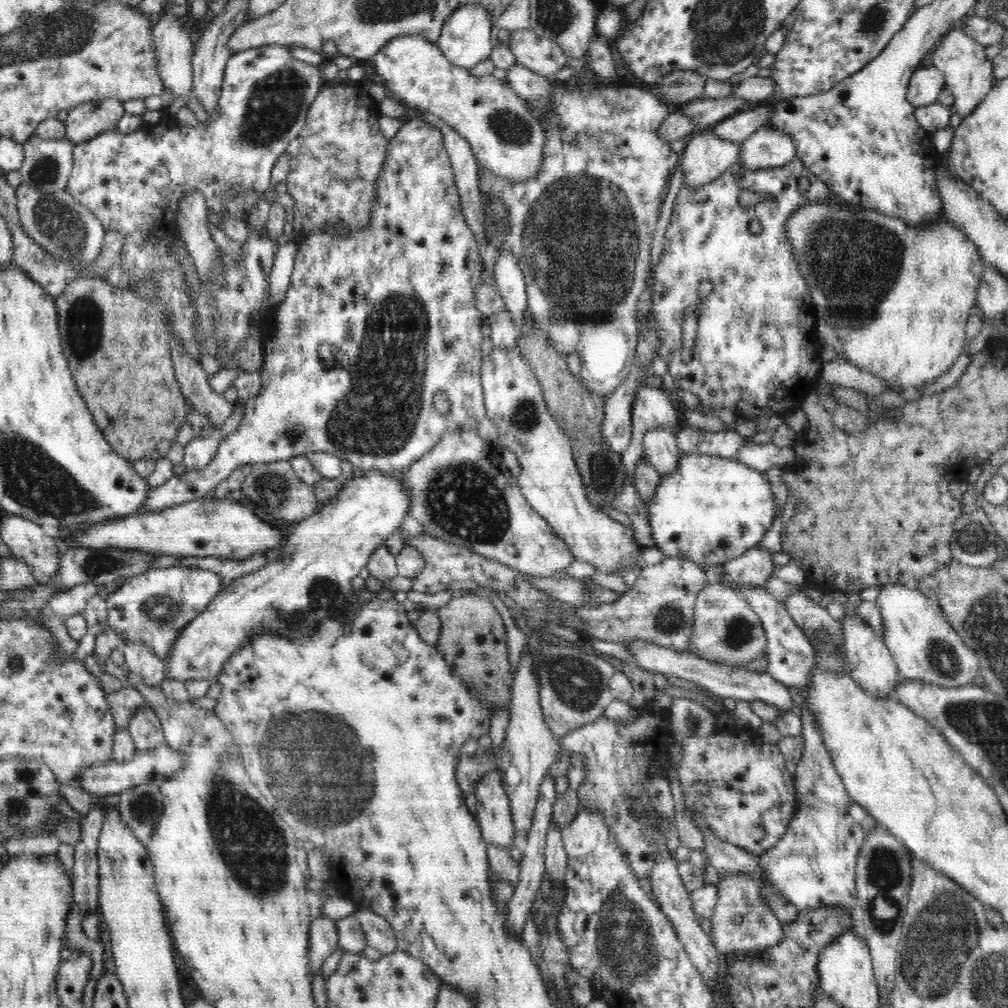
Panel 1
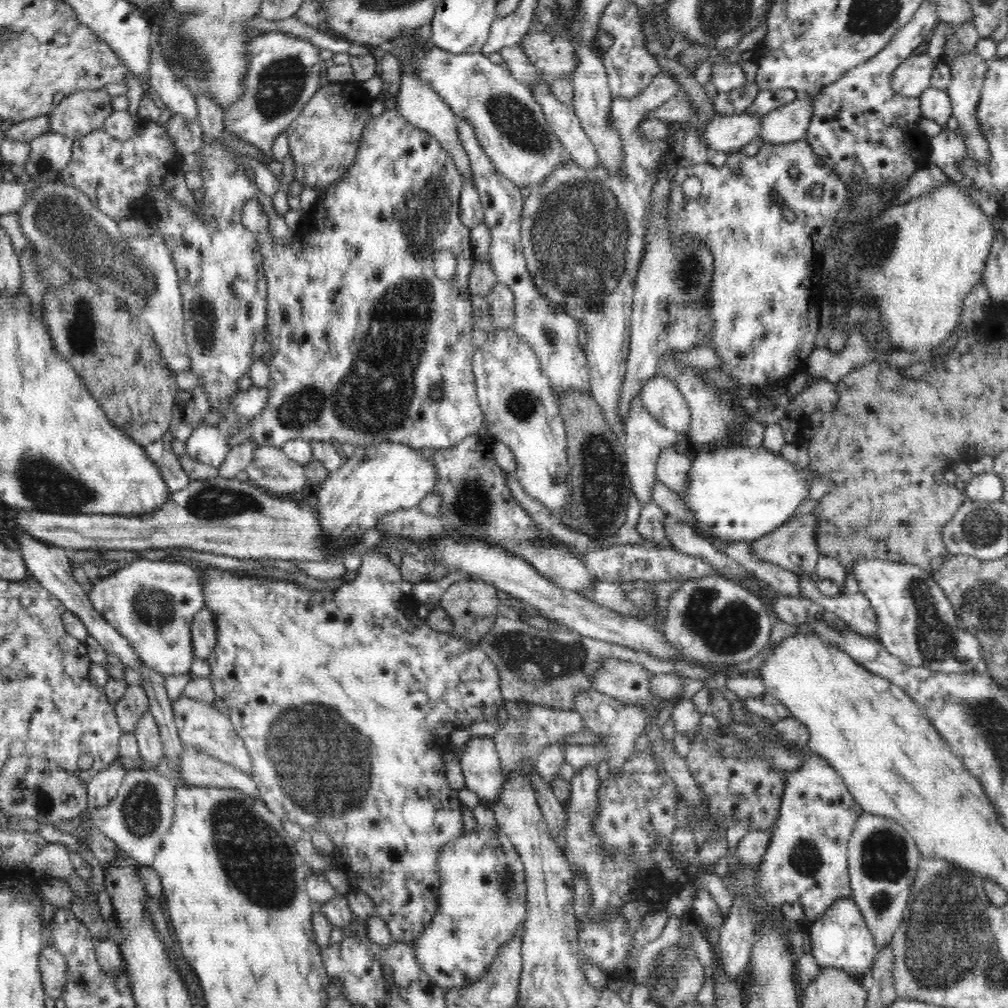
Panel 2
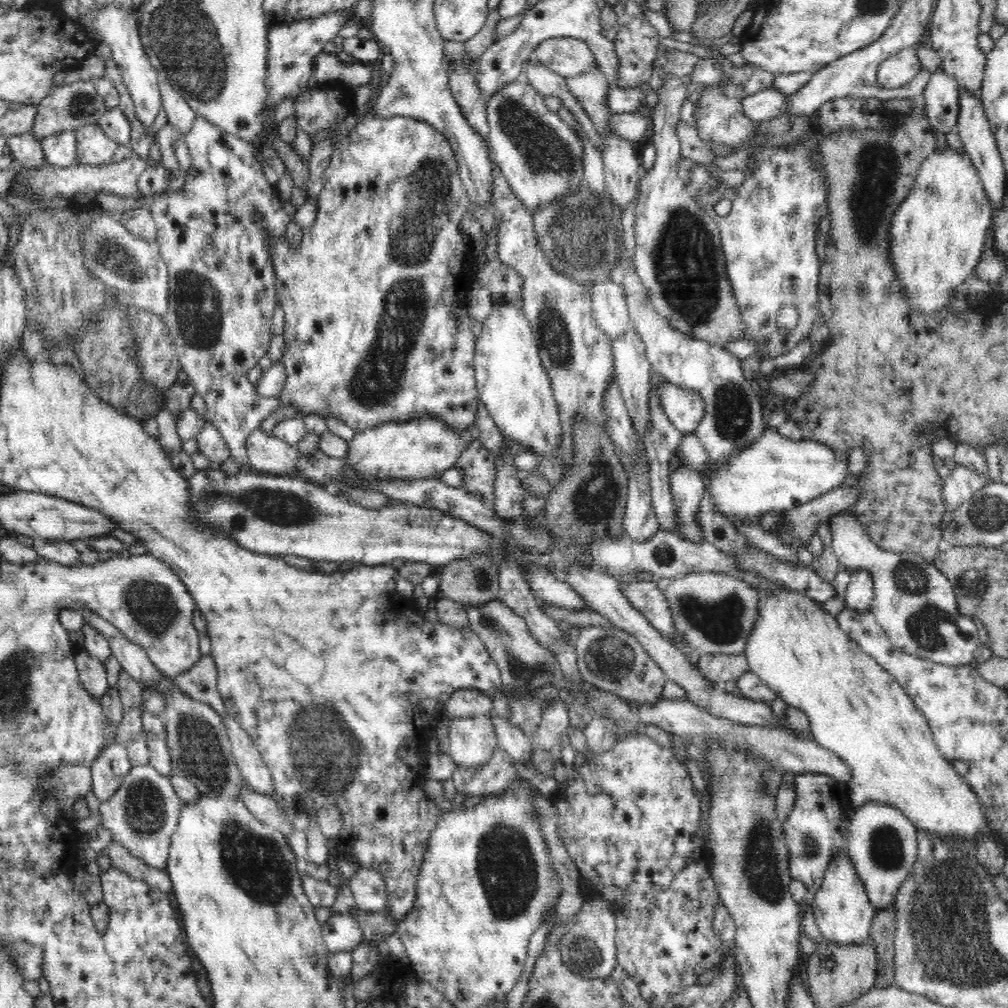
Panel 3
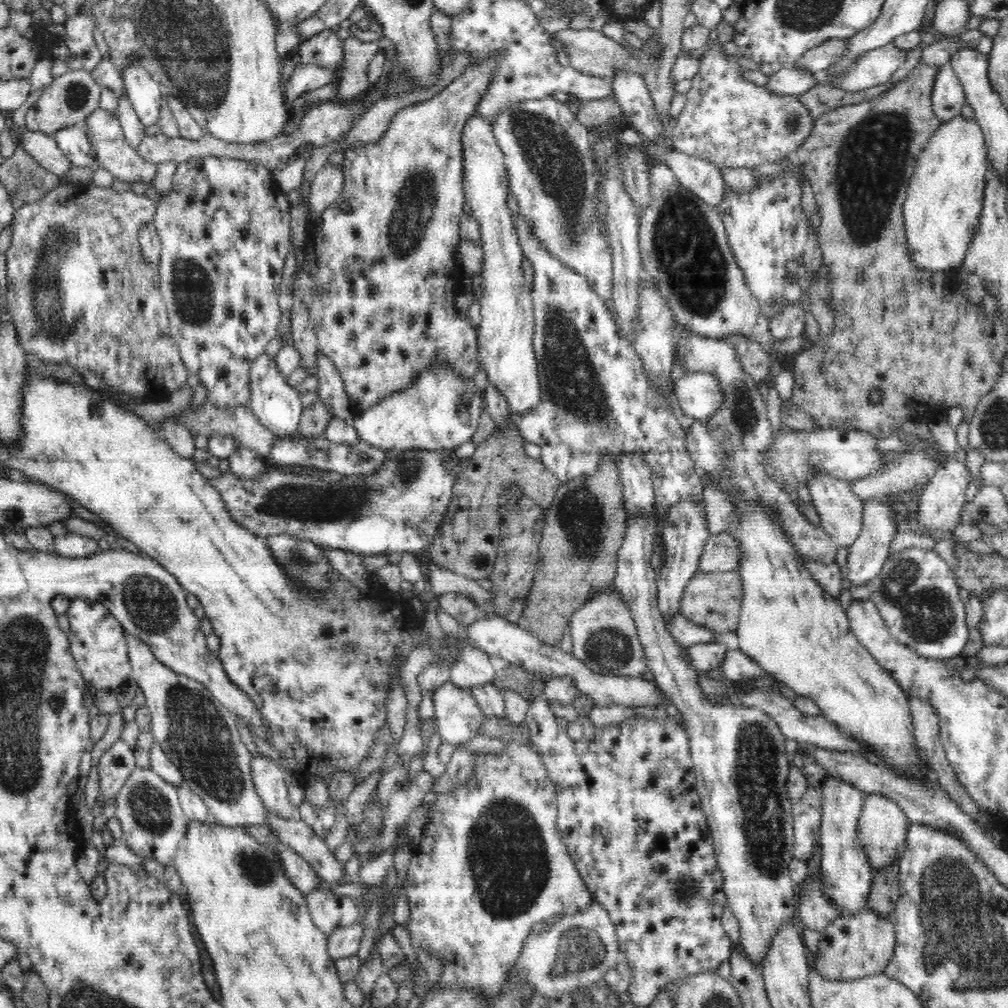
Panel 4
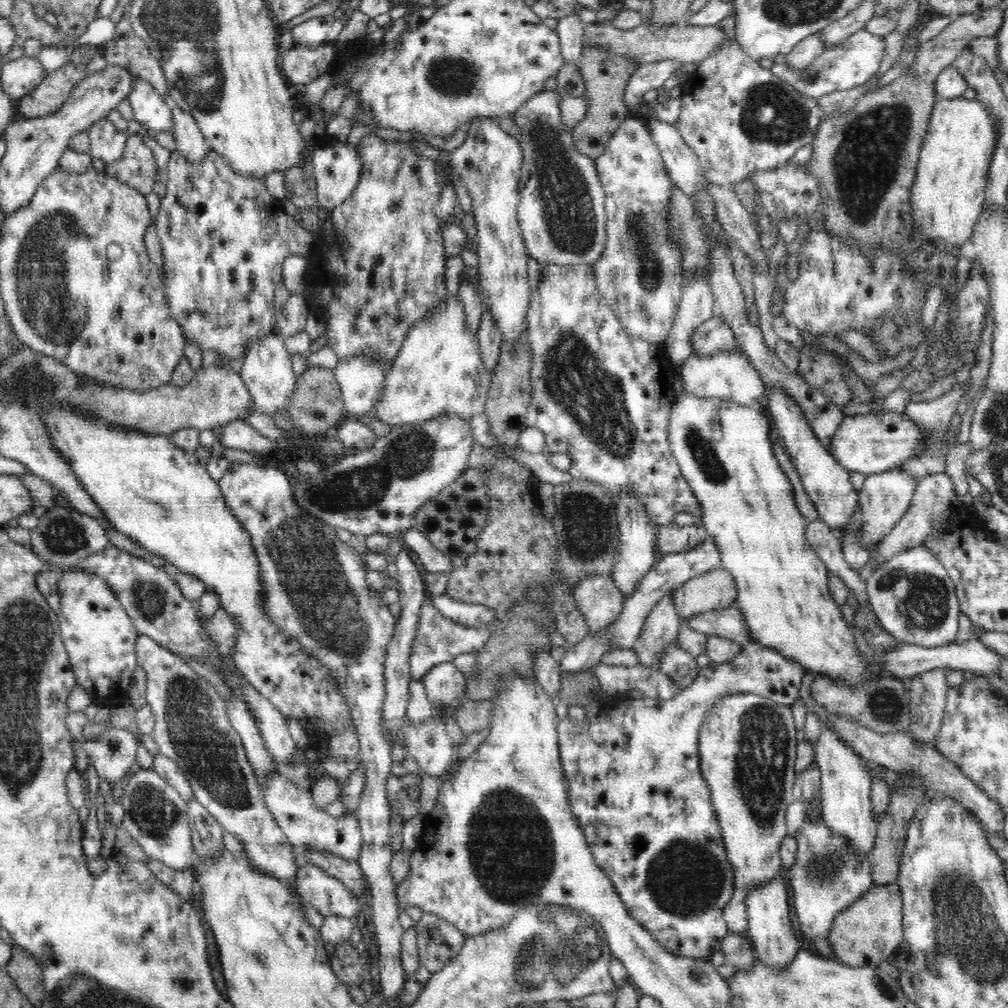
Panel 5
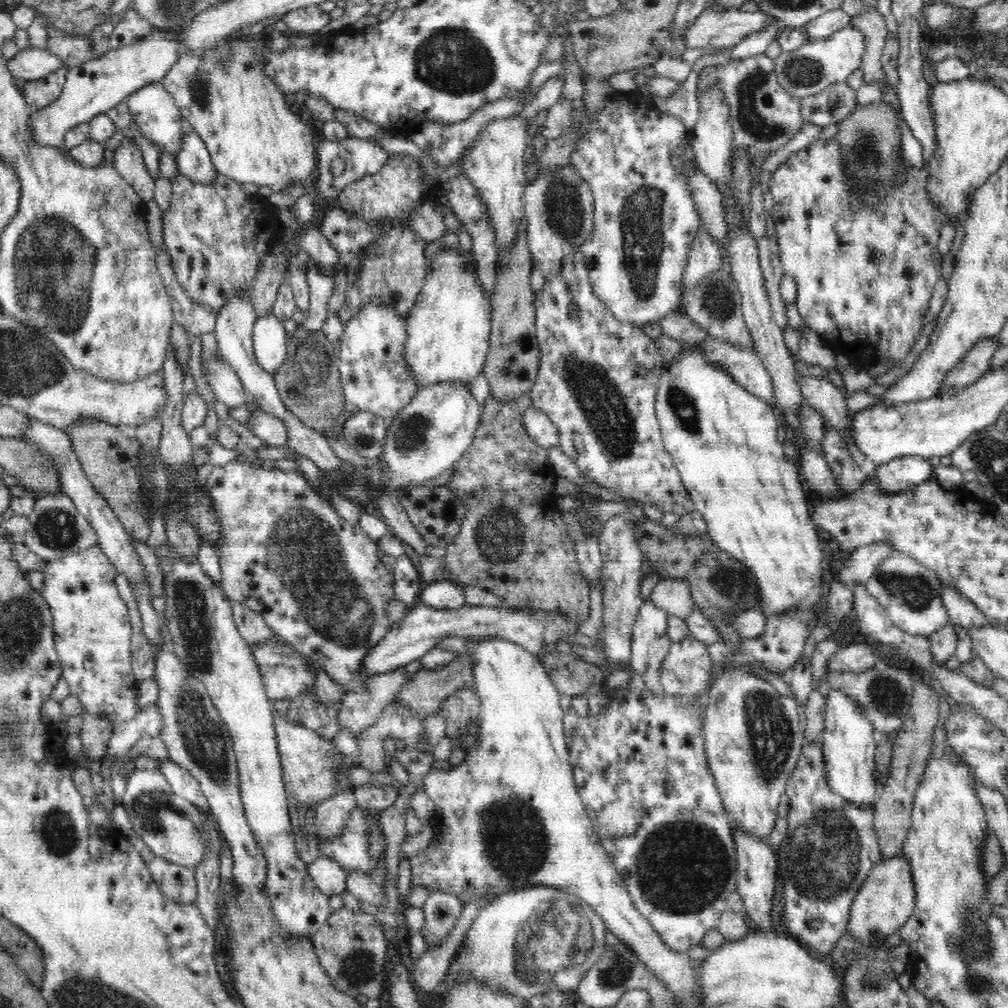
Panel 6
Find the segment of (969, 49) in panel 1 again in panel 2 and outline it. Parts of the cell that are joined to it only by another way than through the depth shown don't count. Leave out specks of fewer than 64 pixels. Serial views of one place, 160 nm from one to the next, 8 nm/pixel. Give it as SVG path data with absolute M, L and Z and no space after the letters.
M964 52L964 54L954 56L952 60L946 62L946 65L950 67L951 74L947 91L952 101L952 117L958 121L960 131L962 131L962 139L964 139L964 143L968 145L968 157L980 163L988 163L991 160L989 144L987 144L976 114L976 112L978 112L980 95L989 63L990 61L984 60L977 52Z

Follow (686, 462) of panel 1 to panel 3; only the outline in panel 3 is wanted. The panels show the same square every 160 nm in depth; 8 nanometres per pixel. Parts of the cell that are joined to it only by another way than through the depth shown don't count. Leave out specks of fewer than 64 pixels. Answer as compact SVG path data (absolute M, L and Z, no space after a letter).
M767 428L756 442L732 456L718 472L708 470L706 492L718 513L730 522L758 524L761 516L772 511L789 511L802 503L839 487L846 480L848 459L840 451L814 440L792 440Z

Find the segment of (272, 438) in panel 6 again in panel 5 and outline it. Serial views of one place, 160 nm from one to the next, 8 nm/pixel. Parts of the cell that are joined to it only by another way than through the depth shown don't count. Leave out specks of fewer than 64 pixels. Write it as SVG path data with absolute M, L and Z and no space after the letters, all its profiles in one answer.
M233 420L223 428L220 443L225 448L236 448L261 456L277 448L270 437L258 432L247 421L240 420Z

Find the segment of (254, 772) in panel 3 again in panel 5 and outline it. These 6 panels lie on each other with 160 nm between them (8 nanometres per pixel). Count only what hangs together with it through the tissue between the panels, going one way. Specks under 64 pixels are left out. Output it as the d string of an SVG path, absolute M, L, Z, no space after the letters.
M272 770L264 782L263 789L266 806L274 815L278 826L287 836L288 842L300 850L315 848L326 852L326 854L336 854L346 860L357 861L361 853L361 829L359 822L354 815L344 815L333 818L326 811L316 807L312 801L311 791L299 789L286 777L283 777L276 770Z

